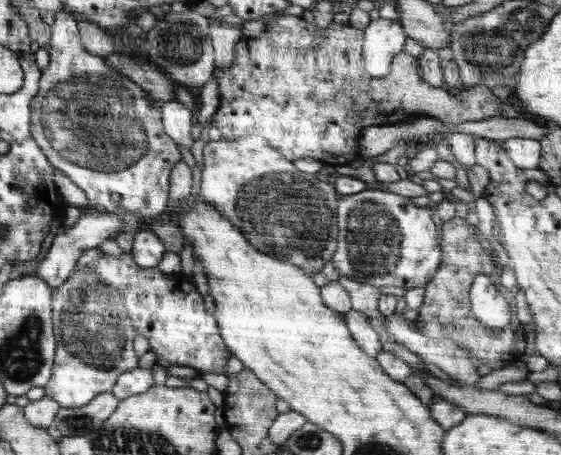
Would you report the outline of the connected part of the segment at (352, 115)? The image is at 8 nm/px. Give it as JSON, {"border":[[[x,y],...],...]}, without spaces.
{"border":[[[282,16],[272,20],[267,26],[265,31],[262,31],[258,37],[242,37],[234,46],[234,56],[232,64],[225,69],[216,68],[213,77],[216,79],[218,85],[219,94],[219,107],[213,114],[213,121],[219,128],[222,136],[226,140],[234,140],[246,135],[258,134],[268,141],[270,146],[273,146],[278,152],[284,155],[289,161],[298,160],[301,158],[315,158],[322,161],[324,165],[350,165],[354,160],[362,158],[359,152],[359,140],[362,131],[369,126],[378,126],[382,124],[395,124],[407,121],[410,118],[421,118],[426,116],[427,118],[438,119],[443,123],[452,123],[459,125],[468,121],[479,121],[489,119],[492,117],[504,117],[501,115],[499,103],[486,86],[474,85],[470,89],[462,89],[461,92],[453,92],[451,90],[444,90],[441,87],[430,86],[420,76],[419,59],[411,54],[404,52],[403,50],[396,54],[391,66],[391,71],[383,77],[376,78],[370,76],[365,69],[364,57],[362,56],[362,47],[364,40],[364,30],[356,29],[352,25],[340,26],[334,21],[331,25],[327,26],[324,34],[324,41],[315,45],[315,38],[317,38],[317,28],[312,22],[306,21],[303,17],[298,16]]]}

